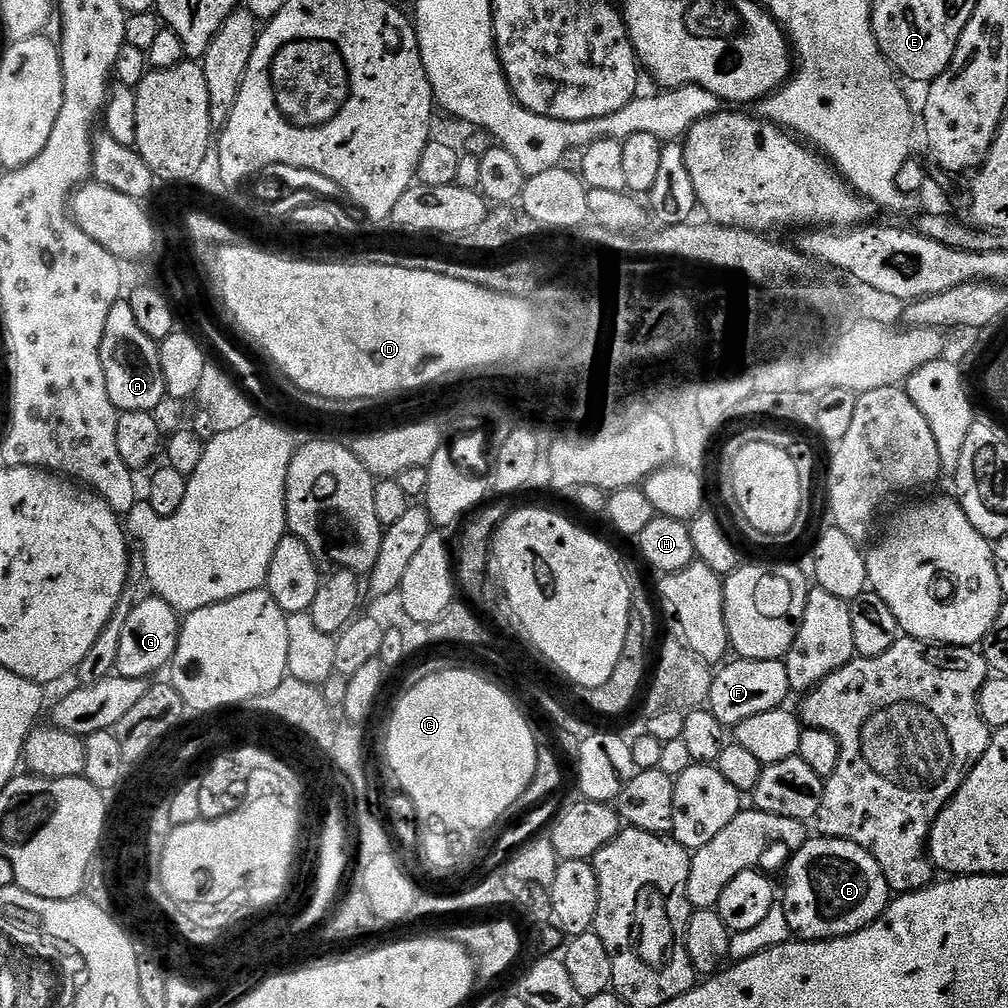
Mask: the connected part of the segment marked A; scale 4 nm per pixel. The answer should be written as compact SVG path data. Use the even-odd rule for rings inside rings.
M120 299L106 318L106 330L102 330L100 361L106 378L106 390L117 413L155 413L156 407L166 400L168 387L162 374L159 343L148 337L141 326L138 326L127 299Z

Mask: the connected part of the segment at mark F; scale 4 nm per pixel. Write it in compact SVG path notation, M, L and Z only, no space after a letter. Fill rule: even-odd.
M739 658L733 659L733 664L725 663L712 677L712 685L710 686L710 694L706 707L709 712L714 714L714 718L718 718L718 722L722 722L725 726L734 726L738 722L746 722L746 718L754 718L754 714L766 714L766 710L774 710L781 707L785 703L784 699L790 696L790 689L787 680L787 666L784 660L742 660Z

